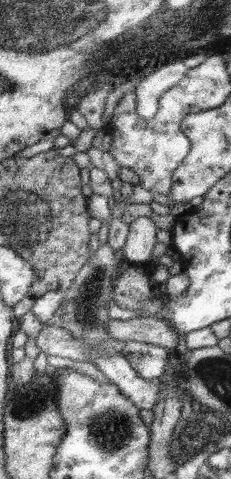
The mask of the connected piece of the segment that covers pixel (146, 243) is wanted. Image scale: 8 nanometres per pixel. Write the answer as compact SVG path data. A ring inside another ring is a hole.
M141 216L129 224L129 234L120 256L127 264L147 262L157 244L157 228L151 218Z

